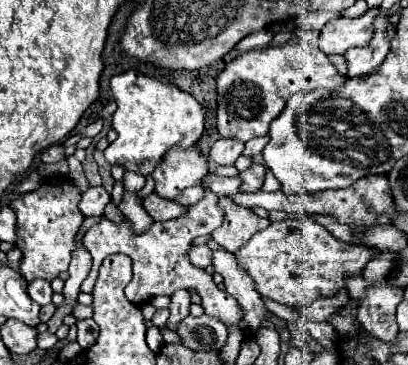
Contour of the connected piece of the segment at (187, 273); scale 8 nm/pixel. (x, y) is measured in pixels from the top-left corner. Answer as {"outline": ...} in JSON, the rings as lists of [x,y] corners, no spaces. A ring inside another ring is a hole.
{"outline":[[[201,179],[201,187],[205,189],[205,197],[201,201],[197,201],[195,205],[191,205],[185,211],[185,215],[181,215],[177,219],[169,219],[169,221],[153,221],[153,227],[149,227],[149,231],[143,231],[141,235],[135,235],[131,221],[127,217],[121,223],[113,223],[109,219],[103,219],[99,225],[91,227],[85,233],[83,245],[91,253],[93,265],[91,265],[87,279],[81,283],[81,291],[83,293],[93,291],[93,285],[95,285],[95,279],[97,279],[97,273],[99,273],[99,265],[103,263],[103,259],[107,255],[125,253],[133,261],[133,279],[125,287],[125,297],[131,303],[147,303],[147,301],[151,301],[153,297],[159,295],[171,296],[187,285],[187,289],[193,289],[201,295],[201,307],[205,309],[207,315],[217,317],[227,325],[239,327],[239,321],[243,317],[239,303],[227,291],[219,289],[213,283],[213,277],[207,271],[193,267],[193,263],[189,263],[189,257],[187,257],[189,247],[193,245],[193,239],[199,237],[199,235],[213,233],[223,223],[223,215],[225,215],[225,211],[221,211],[221,207],[217,205],[219,197],[213,191],[209,191],[205,179]]]}

